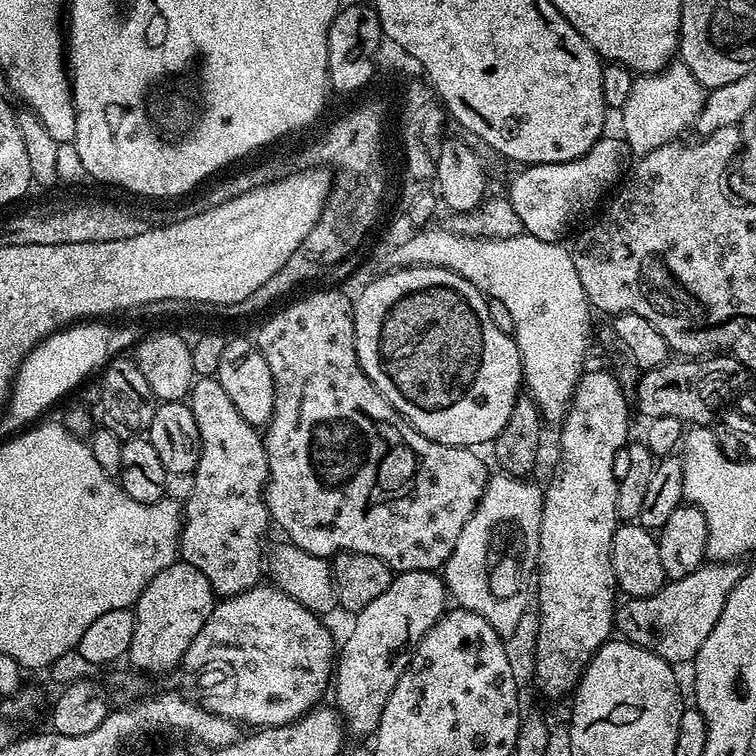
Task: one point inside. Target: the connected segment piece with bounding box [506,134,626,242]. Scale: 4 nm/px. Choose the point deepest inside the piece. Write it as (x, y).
(547, 197)

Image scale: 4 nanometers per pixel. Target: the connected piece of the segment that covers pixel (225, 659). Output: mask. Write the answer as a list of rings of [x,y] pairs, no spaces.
[[[257,586],[243,592],[238,596],[229,596],[221,599],[219,603],[213,607],[210,618],[206,618],[206,626],[202,626],[202,630],[198,630],[198,638],[194,638],[194,642],[190,642],[190,650],[186,650],[182,661],[183,671],[188,672],[204,672],[204,676],[208,680],[212,680],[204,688],[204,697],[202,703],[214,714],[225,716],[228,720],[235,720],[252,724],[248,726],[259,726],[260,728],[276,728],[280,724],[289,724],[294,722],[300,716],[304,716],[307,712],[311,712],[313,708],[321,703],[320,700],[324,696],[324,691],[329,691],[330,681],[334,676],[334,646],[332,650],[332,636],[328,633],[328,628],[323,624],[321,617],[317,613],[312,612],[306,606],[302,606],[298,602],[294,602],[294,598],[290,598],[285,592],[280,591],[275,586]]]

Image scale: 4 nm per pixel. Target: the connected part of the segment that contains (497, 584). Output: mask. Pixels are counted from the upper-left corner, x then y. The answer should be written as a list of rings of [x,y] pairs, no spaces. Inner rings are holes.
[[[507,474],[489,475],[482,498],[470,522],[462,526],[462,534],[458,534],[458,542],[454,542],[454,550],[442,569],[449,597],[459,607],[486,618],[505,638],[511,638],[523,622],[534,588],[544,488],[530,481]]]

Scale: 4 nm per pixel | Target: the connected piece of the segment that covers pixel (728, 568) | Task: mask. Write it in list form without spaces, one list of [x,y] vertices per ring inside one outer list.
[[[705,562],[681,580],[668,580],[664,587],[649,596],[625,599],[616,609],[614,628],[623,639],[639,648],[658,654],[670,665],[681,666],[695,661],[702,642],[706,642],[714,622],[726,606],[730,590],[740,581],[742,568],[736,562]]]

